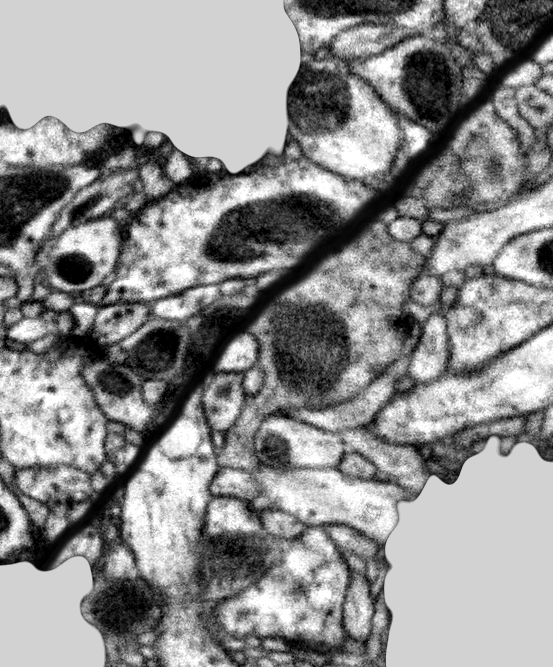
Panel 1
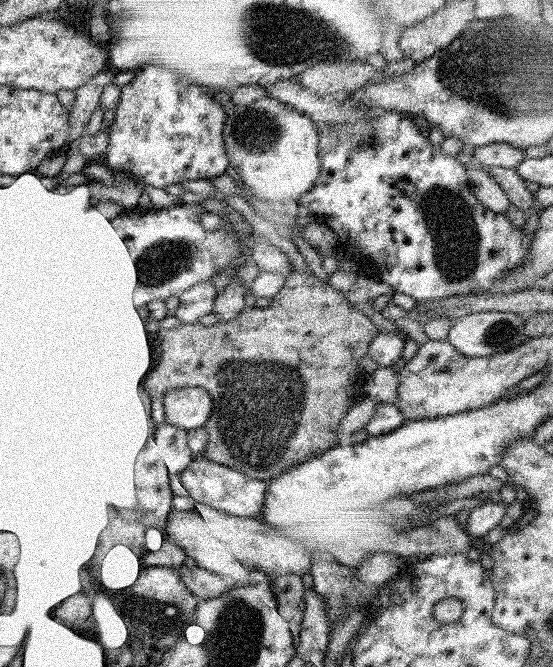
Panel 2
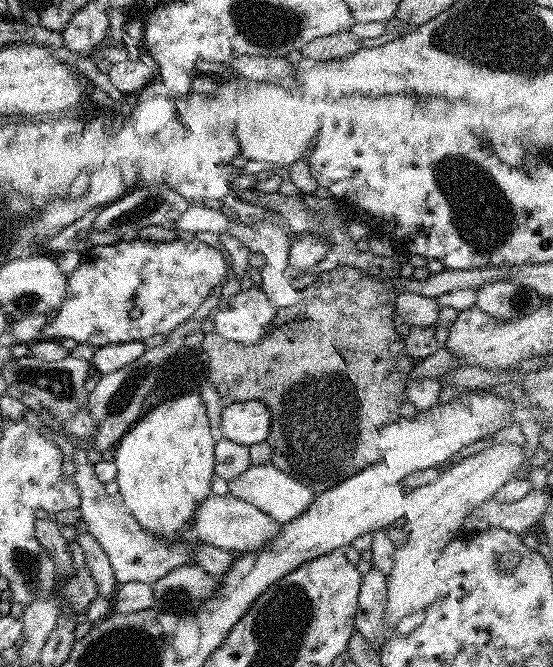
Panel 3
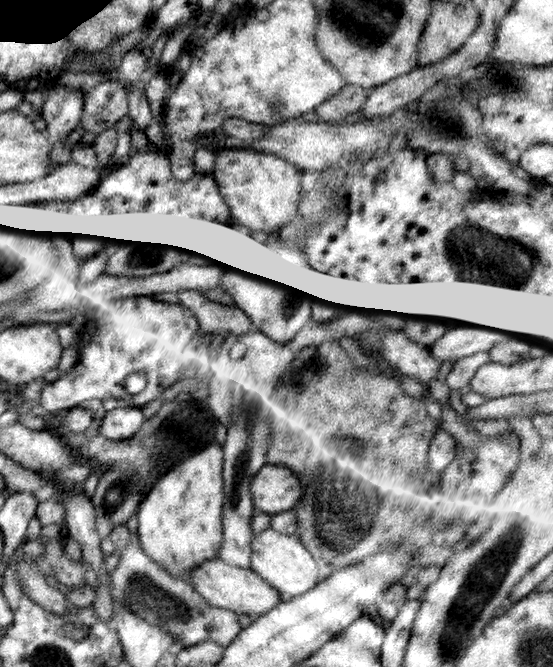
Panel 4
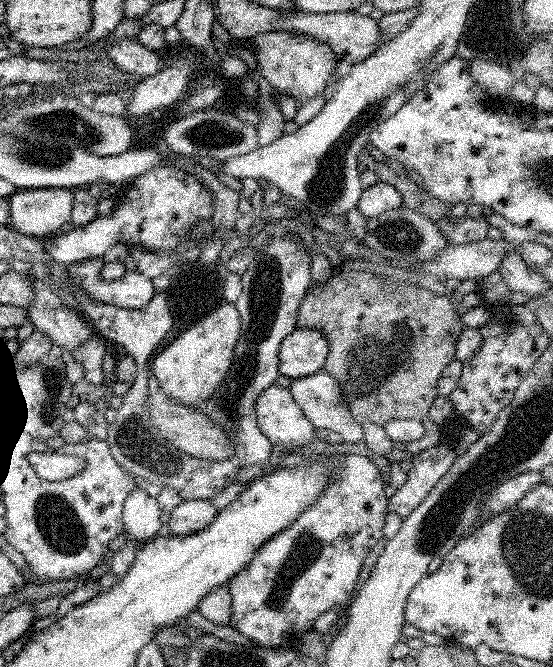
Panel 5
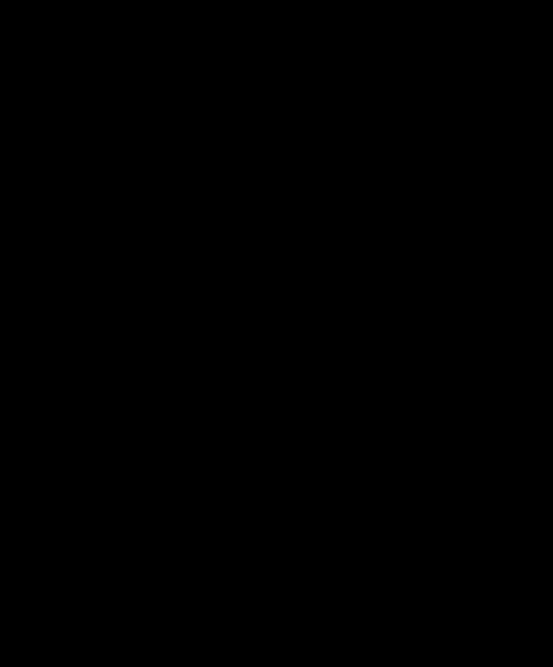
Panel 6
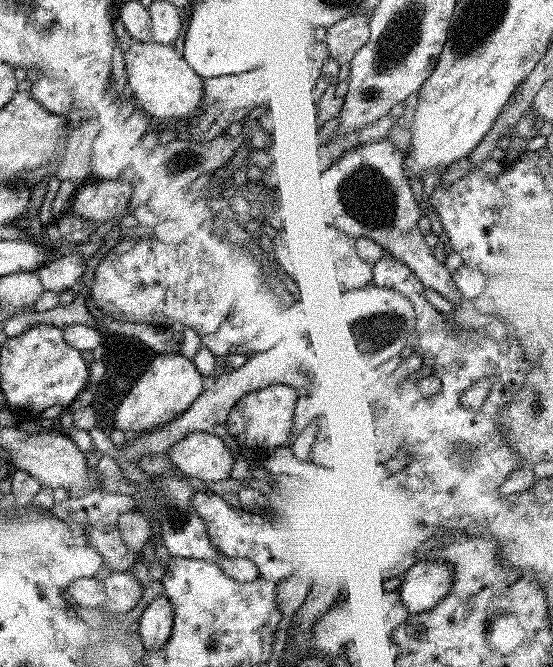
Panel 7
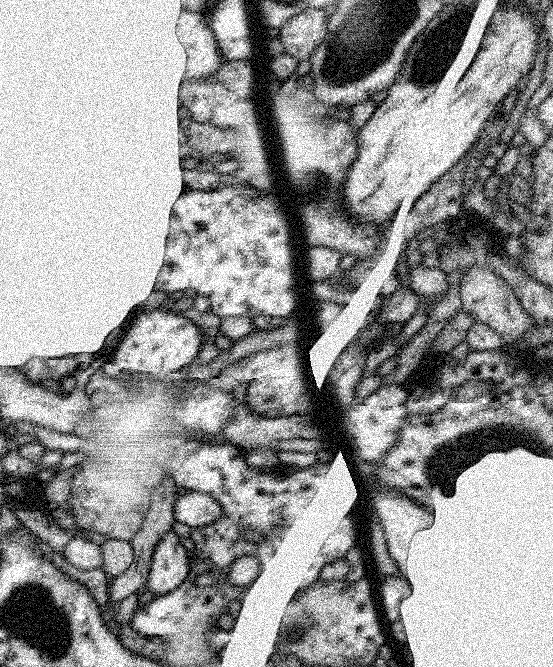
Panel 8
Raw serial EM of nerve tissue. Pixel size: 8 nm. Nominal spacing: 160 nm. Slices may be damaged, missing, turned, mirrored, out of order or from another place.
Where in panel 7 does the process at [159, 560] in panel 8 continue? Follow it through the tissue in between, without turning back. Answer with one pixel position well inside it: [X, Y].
[156, 624]

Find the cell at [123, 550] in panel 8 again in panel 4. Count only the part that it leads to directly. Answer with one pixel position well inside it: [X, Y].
[194, 660]

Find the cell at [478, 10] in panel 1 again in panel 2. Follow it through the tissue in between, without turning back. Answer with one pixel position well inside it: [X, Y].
[421, 42]

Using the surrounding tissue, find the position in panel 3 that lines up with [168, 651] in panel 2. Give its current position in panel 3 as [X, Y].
[223, 644]

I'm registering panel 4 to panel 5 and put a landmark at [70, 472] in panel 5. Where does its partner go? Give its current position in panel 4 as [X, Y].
[67, 634]

